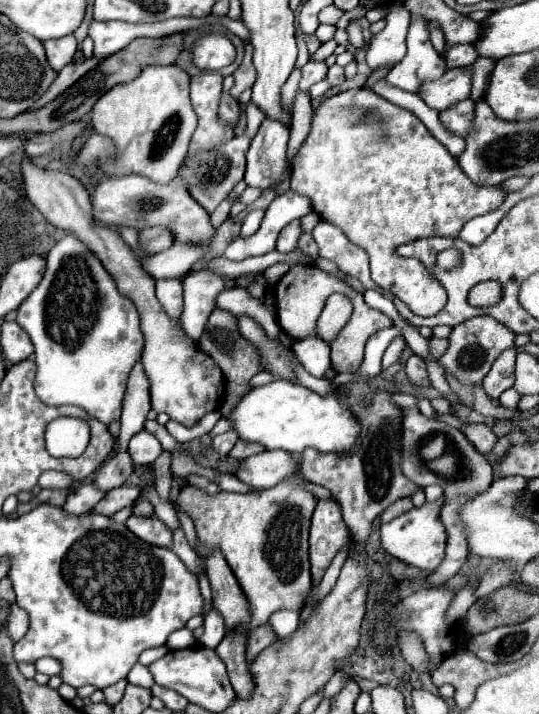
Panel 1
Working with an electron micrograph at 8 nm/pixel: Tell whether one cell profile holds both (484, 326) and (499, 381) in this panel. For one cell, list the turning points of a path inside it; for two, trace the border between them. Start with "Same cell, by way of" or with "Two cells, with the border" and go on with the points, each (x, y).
Two cells, with the border (482, 384), (485, 376), (493, 367), (495, 360), (503, 352), (514, 347)

